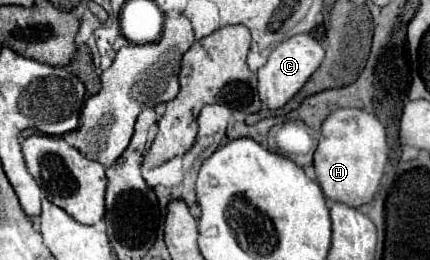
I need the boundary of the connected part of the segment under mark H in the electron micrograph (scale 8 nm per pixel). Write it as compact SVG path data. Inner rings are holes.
M358 108L334 110L322 124L318 148L314 152L316 180L326 198L358 208L372 200L378 190L384 166L391 158L386 144L386 130L374 114Z

